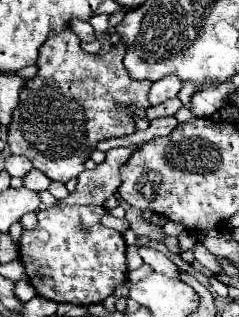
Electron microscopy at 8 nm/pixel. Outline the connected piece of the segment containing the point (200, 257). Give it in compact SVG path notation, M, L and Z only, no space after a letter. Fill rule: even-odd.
M196 242L194 248L192 248L192 252L194 252L194 258L196 258L202 266L206 266L208 270L212 270L212 274L216 274L216 276L222 274L222 272L220 272L220 266L218 266L218 258L216 258L214 254L210 254L204 244Z

